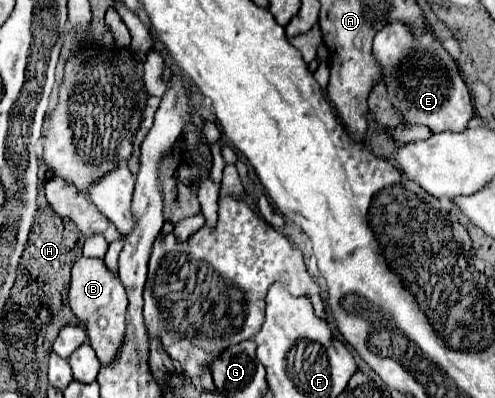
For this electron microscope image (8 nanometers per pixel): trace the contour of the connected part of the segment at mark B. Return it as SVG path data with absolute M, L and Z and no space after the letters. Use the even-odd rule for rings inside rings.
M81 257L73 263L71 269L71 287L69 287L69 305L75 317L85 325L91 347L97 353L97 359L105 365L115 359L117 349L121 347L125 335L125 311L127 295L121 279L107 269L103 259Z

